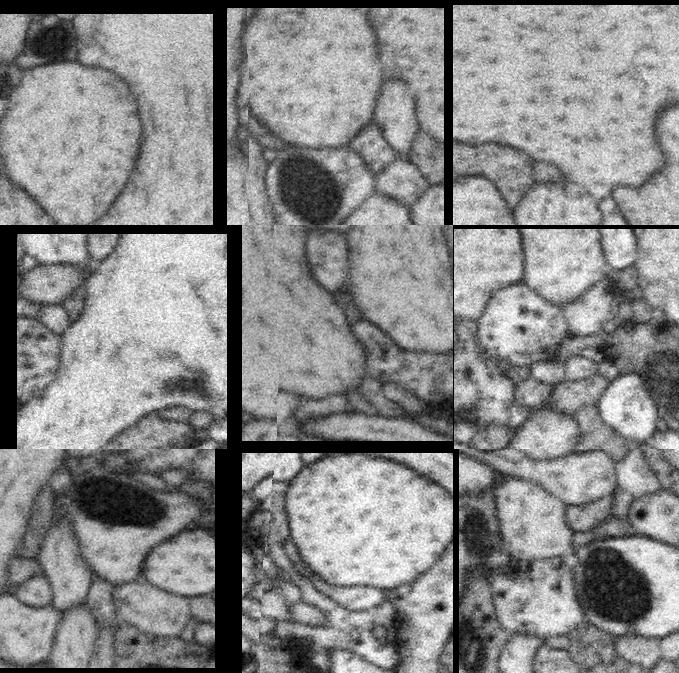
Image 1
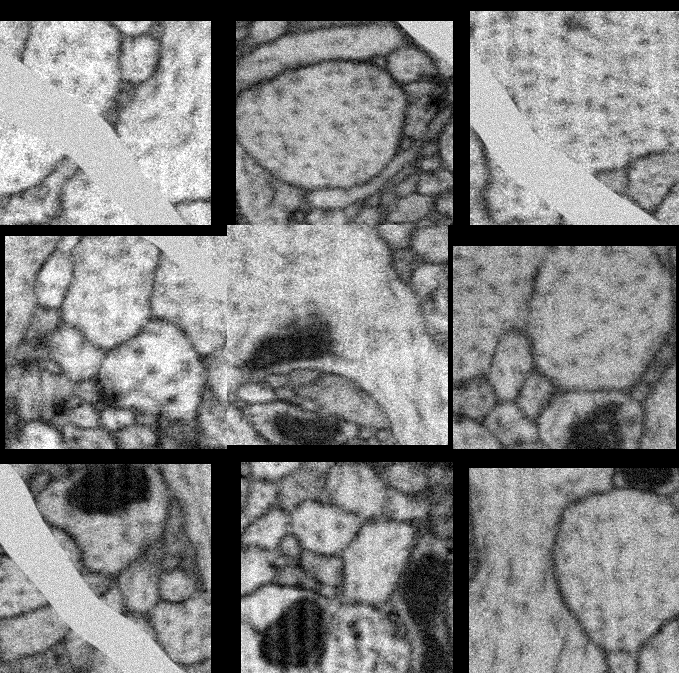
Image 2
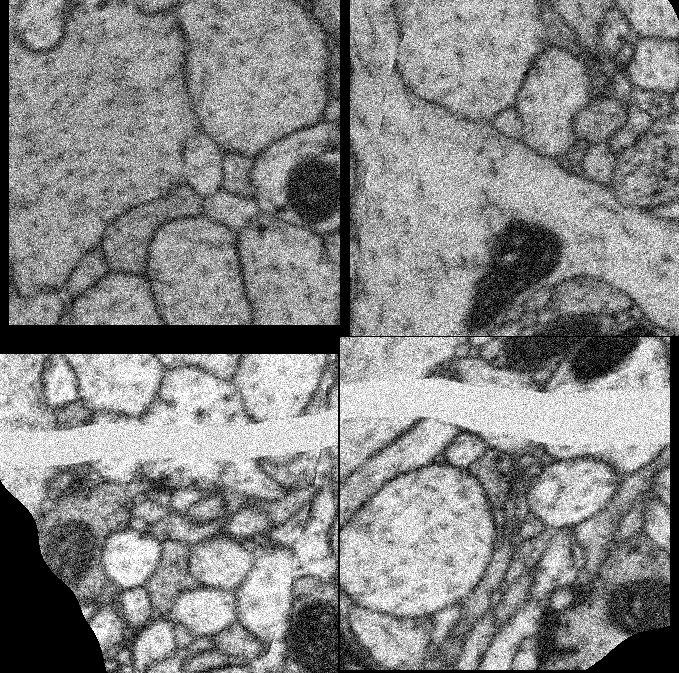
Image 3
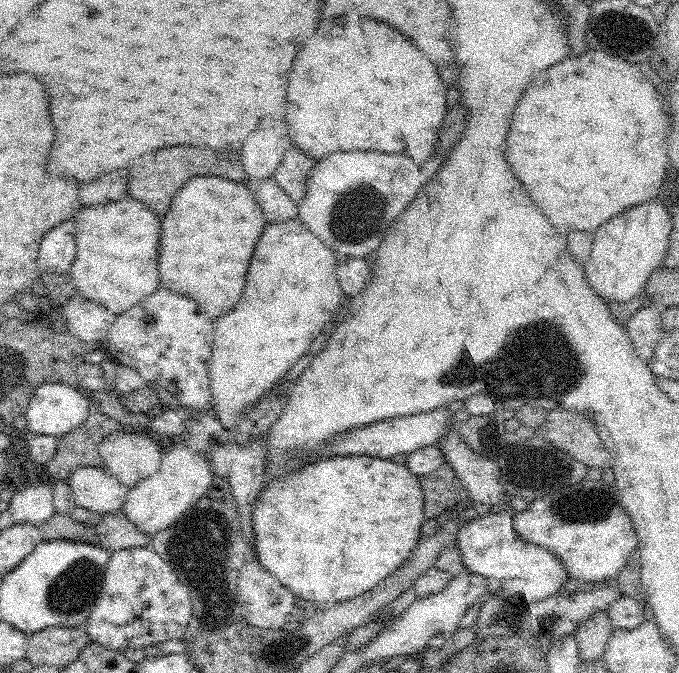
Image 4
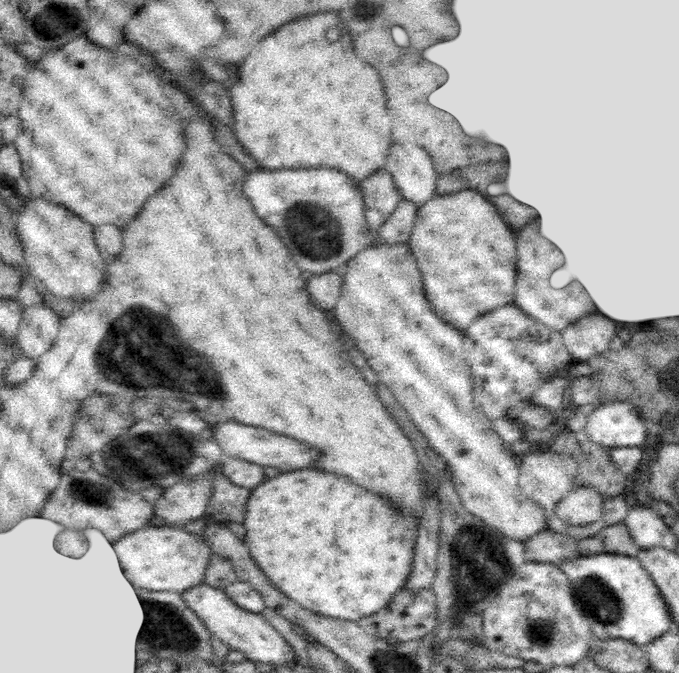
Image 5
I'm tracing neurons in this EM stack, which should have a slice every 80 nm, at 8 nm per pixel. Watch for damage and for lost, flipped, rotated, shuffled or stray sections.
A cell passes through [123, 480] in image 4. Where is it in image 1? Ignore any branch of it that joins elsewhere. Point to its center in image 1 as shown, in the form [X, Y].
[547, 437]

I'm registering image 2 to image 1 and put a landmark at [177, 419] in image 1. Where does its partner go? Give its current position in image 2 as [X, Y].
[299, 378]

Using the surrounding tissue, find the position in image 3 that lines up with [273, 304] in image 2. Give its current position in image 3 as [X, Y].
[475, 248]

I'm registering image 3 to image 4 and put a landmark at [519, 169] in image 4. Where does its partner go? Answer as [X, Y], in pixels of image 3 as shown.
[417, 97]

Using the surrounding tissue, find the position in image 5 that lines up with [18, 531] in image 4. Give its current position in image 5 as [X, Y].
[657, 544]

